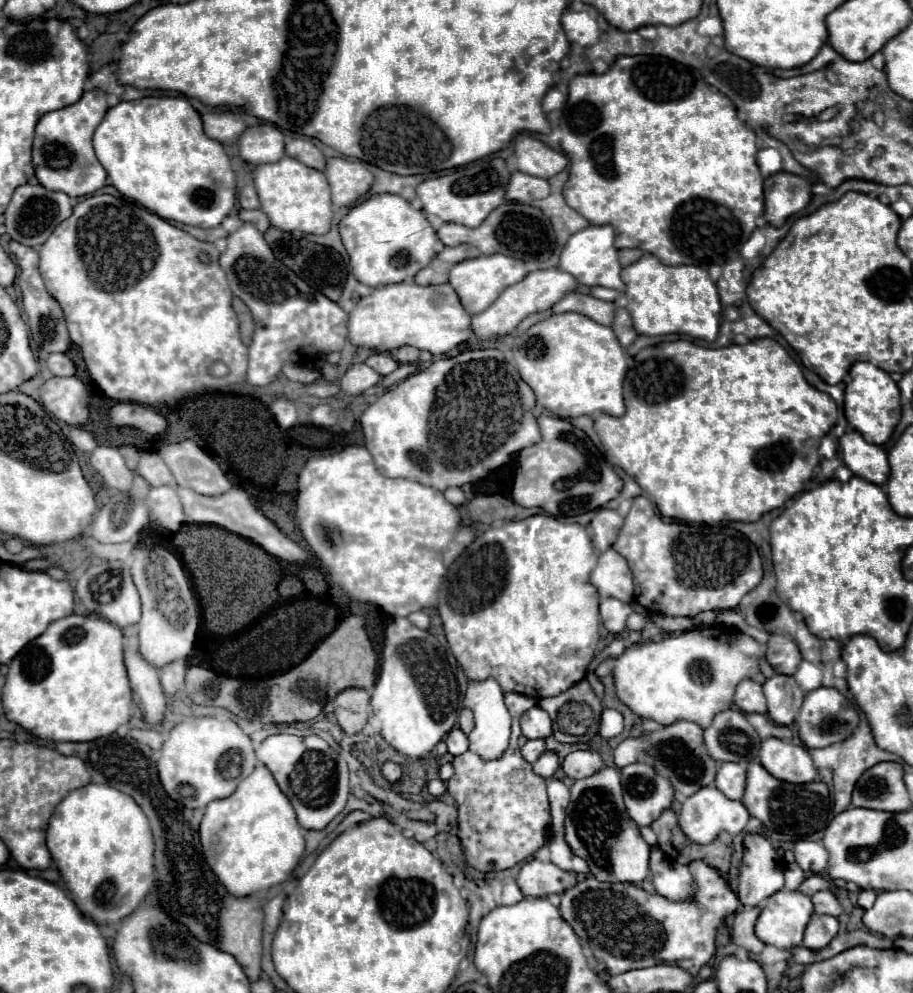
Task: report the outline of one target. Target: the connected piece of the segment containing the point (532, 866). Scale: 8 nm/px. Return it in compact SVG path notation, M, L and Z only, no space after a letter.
M532 859L522 865L516 881L526 897L546 897L576 885L578 875L572 871L562 871L554 863Z

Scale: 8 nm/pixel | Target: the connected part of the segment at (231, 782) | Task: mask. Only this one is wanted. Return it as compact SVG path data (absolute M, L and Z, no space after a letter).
M190 717L178 723L162 745L158 773L164 791L172 801L200 809L214 799L224 799L234 793L238 783L256 767L256 755L250 737L230 719Z

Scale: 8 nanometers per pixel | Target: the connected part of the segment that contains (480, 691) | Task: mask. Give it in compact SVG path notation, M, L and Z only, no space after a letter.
M492 677L482 683L470 681L462 703L464 703L464 707L470 707L474 711L474 721L476 721L474 731L468 735L470 751L478 753L484 759L498 759L506 751L508 739L510 739L510 713L504 705L504 693L502 693L500 685Z

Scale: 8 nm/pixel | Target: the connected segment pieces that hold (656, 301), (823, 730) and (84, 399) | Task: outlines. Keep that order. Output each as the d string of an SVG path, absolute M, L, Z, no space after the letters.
M644 253L640 261L622 269L626 283L626 309L632 313L634 329L640 335L684 333L694 339L714 341L720 327L720 297L708 271L696 265L664 265L654 255Z
M818 687L814 691L810 691L802 703L800 709L800 719L798 719L798 733L802 743L808 749L816 749L816 747L828 747L836 741L846 739L852 729L858 723L858 715L854 709L846 709L846 699L832 687Z
M52 377L40 389L42 405L70 427L88 421L88 389L78 377Z

